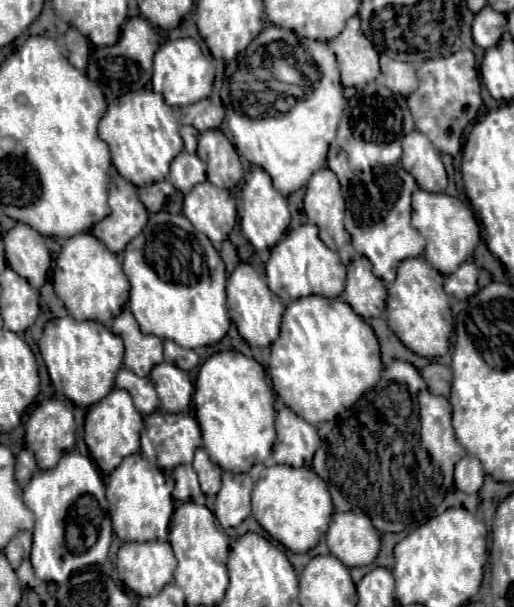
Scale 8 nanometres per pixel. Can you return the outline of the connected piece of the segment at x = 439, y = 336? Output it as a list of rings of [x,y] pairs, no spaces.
[[[408,258],[400,264],[398,276],[390,286],[392,296],[386,300],[386,320],[390,330],[410,348],[414,354],[424,358],[438,358],[448,352],[452,334],[452,312],[450,296],[442,288],[442,278],[422,258]]]

